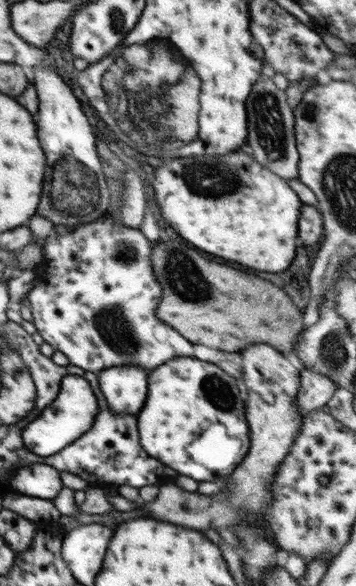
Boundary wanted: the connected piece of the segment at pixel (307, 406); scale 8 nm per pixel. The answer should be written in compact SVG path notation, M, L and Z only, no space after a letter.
M308 367L301 369L302 384L298 392L297 408L299 408L301 416L305 417L325 406L335 394L337 385L332 378L322 375L314 369L308 369Z

